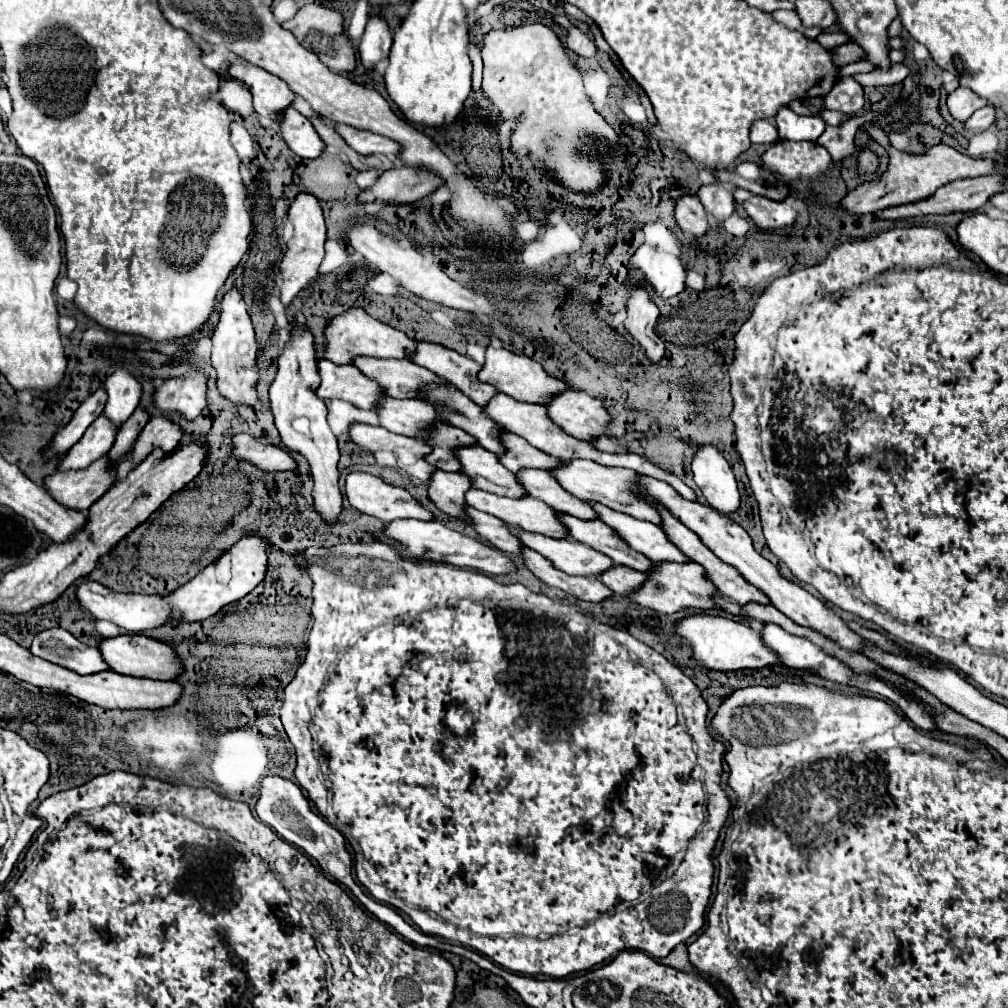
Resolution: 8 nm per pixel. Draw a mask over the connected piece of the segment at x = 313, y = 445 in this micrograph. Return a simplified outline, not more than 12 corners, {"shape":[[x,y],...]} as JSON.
{"shape":[[295,324],[269,388],[281,442],[311,466],[315,510],[341,512],[339,448]]}

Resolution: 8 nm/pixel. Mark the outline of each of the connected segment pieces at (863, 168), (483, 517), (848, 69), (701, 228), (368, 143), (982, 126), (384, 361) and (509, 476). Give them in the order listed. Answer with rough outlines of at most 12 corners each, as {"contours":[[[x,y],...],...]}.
{"contours":[[[859,150],[857,174],[873,174],[879,168],[879,156],[873,150]],[[465,506],[469,526],[505,554],[519,554],[503,520]],[[859,61],[839,67],[839,77],[869,73],[874,66]],[[697,196],[675,202],[675,220],[683,232],[701,236],[709,228]],[[335,124],[335,132],[359,154],[399,154],[383,136]],[[995,108],[977,110],[967,122],[965,130],[983,132],[995,120]],[[357,356],[369,380],[393,398],[443,378],[405,358]],[[481,446],[455,450],[473,486],[525,496],[515,474]]]}

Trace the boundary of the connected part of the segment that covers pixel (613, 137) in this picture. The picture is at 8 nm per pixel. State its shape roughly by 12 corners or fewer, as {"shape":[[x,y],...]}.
{"shape":[[545,24],[483,36],[509,150],[575,194],[609,184],[617,132]]}

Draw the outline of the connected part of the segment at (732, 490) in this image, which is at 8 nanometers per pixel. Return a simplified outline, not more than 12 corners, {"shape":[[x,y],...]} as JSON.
{"shape":[[713,446],[693,458],[693,480],[723,516],[739,510],[731,466]]}

